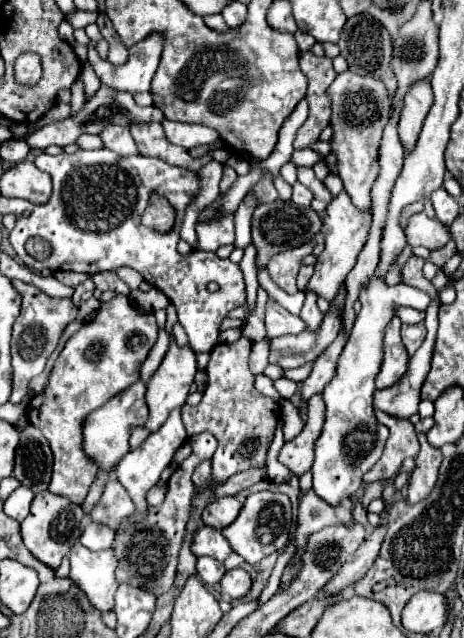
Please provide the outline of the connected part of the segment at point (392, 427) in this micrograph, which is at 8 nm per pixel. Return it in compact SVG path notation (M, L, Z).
M376 410L376 418L390 430L390 438L386 442L382 458L372 466L370 472L364 474L364 482L380 480L380 478L394 478L400 472L402 460L408 456L416 456L420 450L414 424L410 420L394 418L382 410Z

